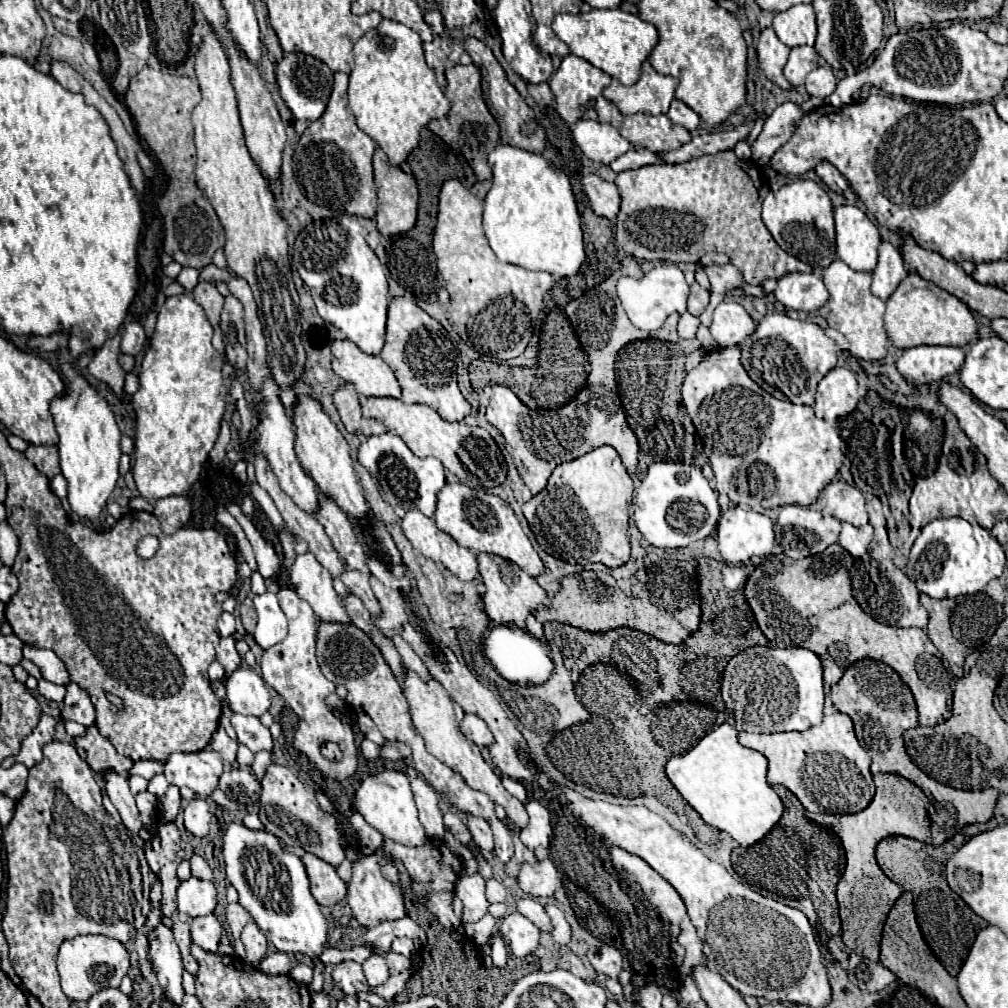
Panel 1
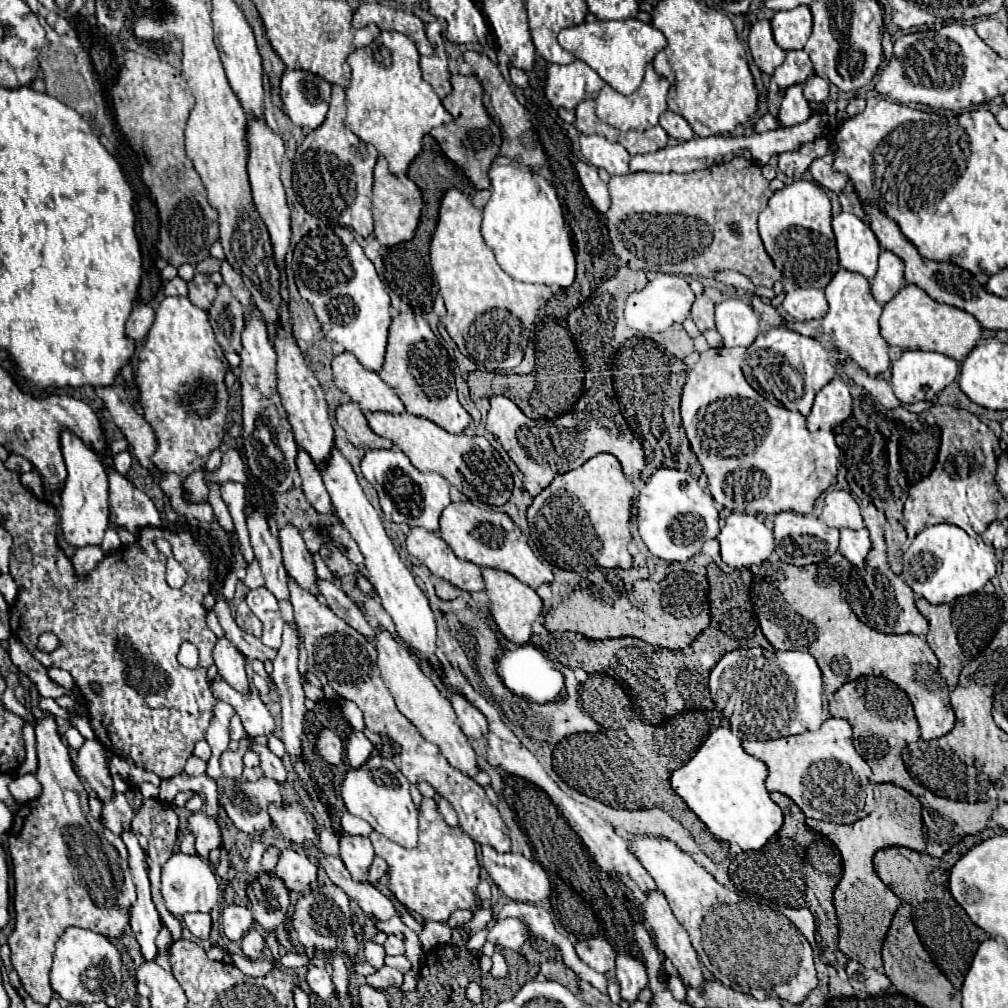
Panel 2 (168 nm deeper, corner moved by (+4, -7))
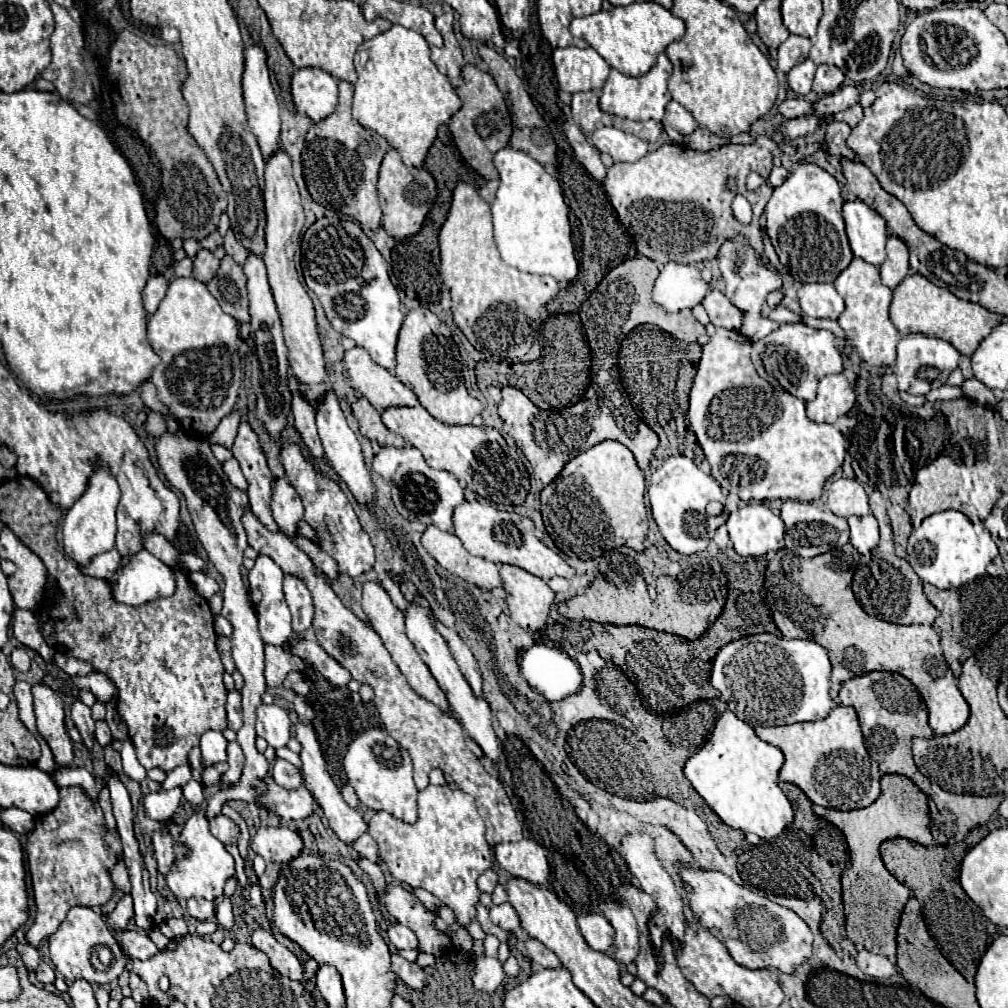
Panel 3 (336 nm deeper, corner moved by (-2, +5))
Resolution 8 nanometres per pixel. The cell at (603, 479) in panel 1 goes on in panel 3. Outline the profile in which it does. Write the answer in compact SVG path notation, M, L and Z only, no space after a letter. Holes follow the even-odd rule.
M602 441L588 449L586 453L580 453L578 457L568 461L560 475L542 489L542 517L548 527L548 535L552 537L554 545L560 551L570 551L580 559L594 559L610 549L624 545L642 553L644 551L642 541L648 533L644 491L646 481L630 449L618 441Z

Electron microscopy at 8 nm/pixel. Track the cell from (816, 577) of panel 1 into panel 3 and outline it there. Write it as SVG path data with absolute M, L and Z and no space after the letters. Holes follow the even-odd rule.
M850 543L812 559L786 551L782 557L770 561L764 587L776 627L788 639L812 639L820 643L832 663L832 683L844 683L870 671L896 671L908 677L926 701L934 735L958 731L968 721L970 709L942 657L940 635L930 625L894 625L870 617L852 593L856 561L860 561L860 553Z

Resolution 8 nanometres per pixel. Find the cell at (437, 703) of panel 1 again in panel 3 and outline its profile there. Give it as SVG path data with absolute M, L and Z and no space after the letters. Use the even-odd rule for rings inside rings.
M376 581L364 583L362 609L364 609L364 613L368 615L372 629L374 629L374 631L380 635L380 639L384 641L388 653L392 655L392 661L398 665L398 669L400 669L400 671L404 673L404 677L408 679L410 687L412 687L420 697L424 697L426 701L434 703L438 709L442 709L446 715L454 717L454 713L452 713L452 709L450 709L450 705L448 705L448 701L446 701L444 691L438 687L438 683L436 683L436 679L432 677L432 673L428 673L428 667L420 661L418 653L412 649L412 643L408 641L408 637L406 637L406 633L404 633L404 615L402 615L402 611L390 601L388 593L380 587L380 583L376 583Z

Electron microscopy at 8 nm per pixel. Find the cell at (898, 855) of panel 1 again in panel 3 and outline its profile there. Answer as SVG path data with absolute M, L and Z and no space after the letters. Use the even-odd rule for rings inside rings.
M888 839L880 847L882 861L886 869L908 889L912 889L914 897L920 901L922 917L934 941L938 943L940 953L964 975L966 981L974 983L974 973L984 955L986 947L986 931L988 945L998 935L996 925L992 925L978 905L964 893L958 881L960 861L966 855L966 845L936 845L924 847L920 843L908 839Z

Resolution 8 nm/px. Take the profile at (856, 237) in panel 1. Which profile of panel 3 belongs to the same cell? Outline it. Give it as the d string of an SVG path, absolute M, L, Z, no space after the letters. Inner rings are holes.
M860 199L844 203L842 217L846 221L846 233L854 257L860 257L880 267L886 257L884 247L888 239L884 219L868 205L864 205Z

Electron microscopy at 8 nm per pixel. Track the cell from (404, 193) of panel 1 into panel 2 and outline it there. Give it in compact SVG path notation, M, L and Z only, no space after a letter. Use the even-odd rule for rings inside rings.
M380 155L374 167L374 199L372 199L374 235L378 243L384 247L392 247L392 245L410 241L416 233L422 207L424 207L424 201L417 185L406 175L396 177L394 173L390 173L388 161Z

